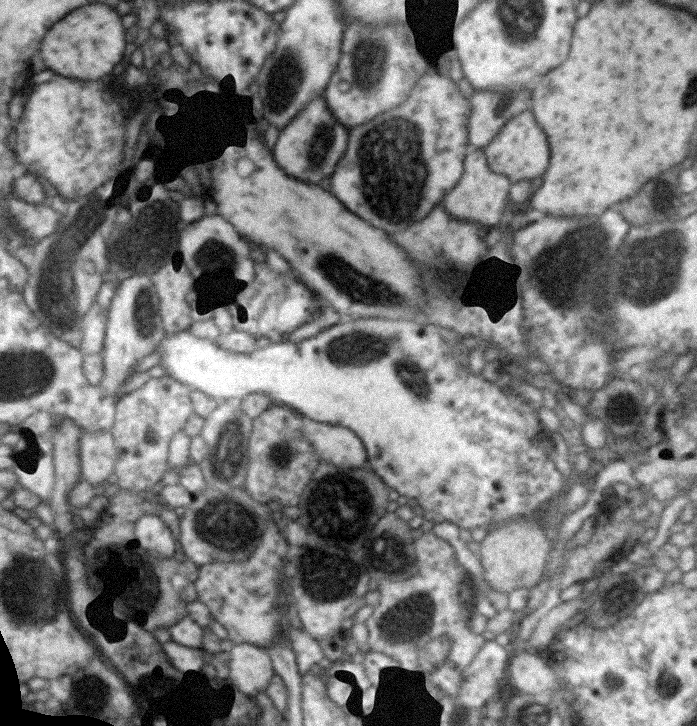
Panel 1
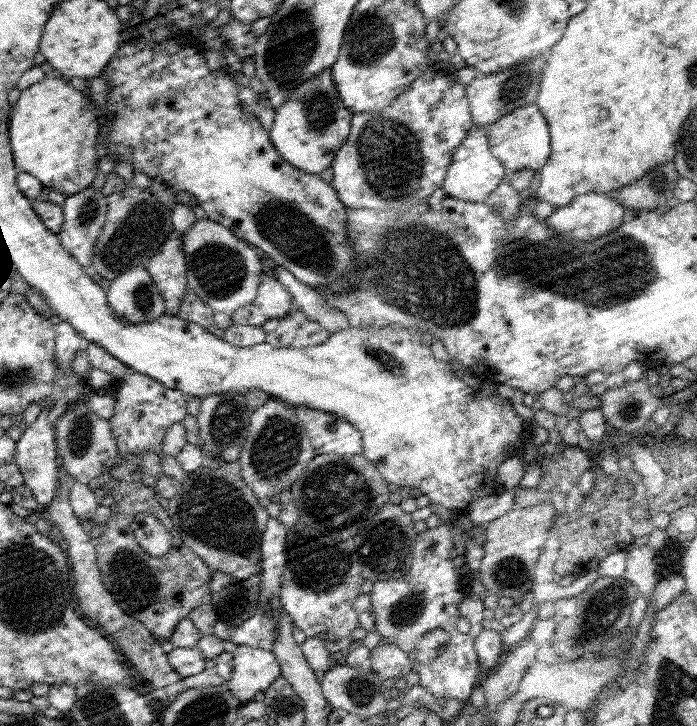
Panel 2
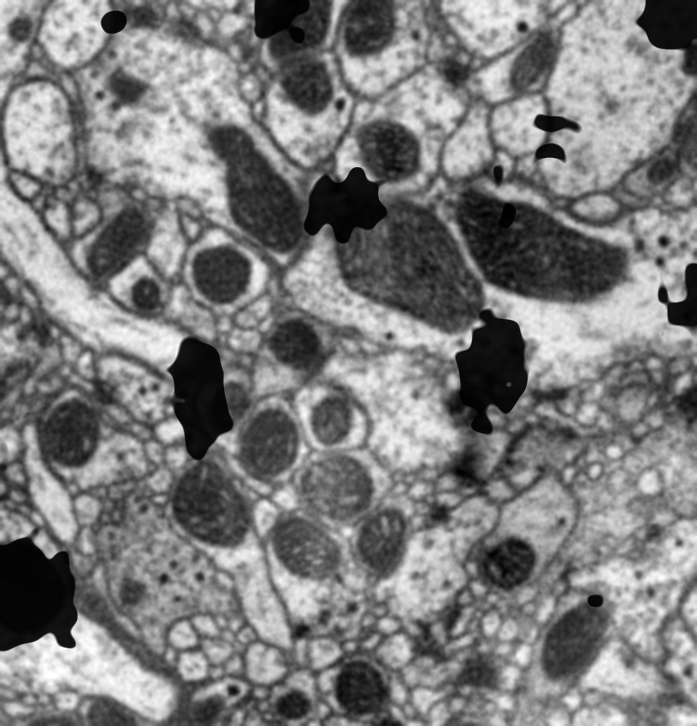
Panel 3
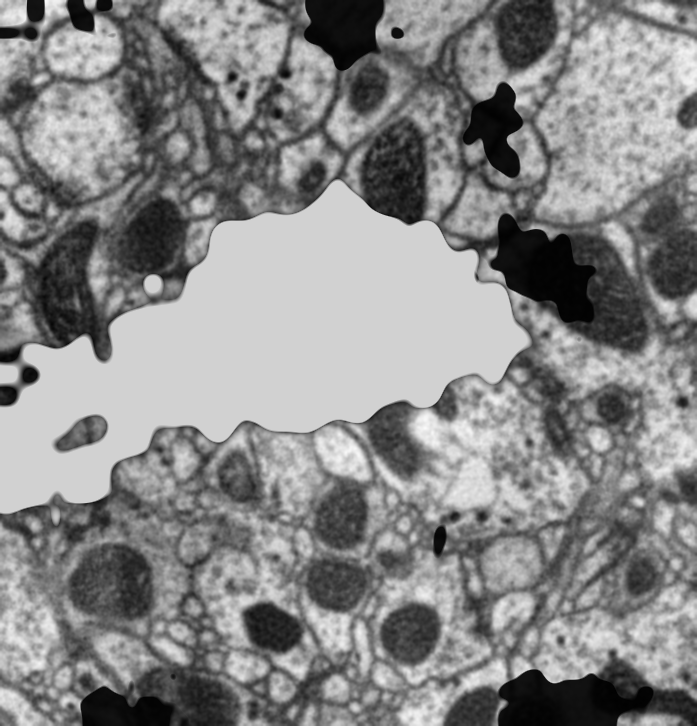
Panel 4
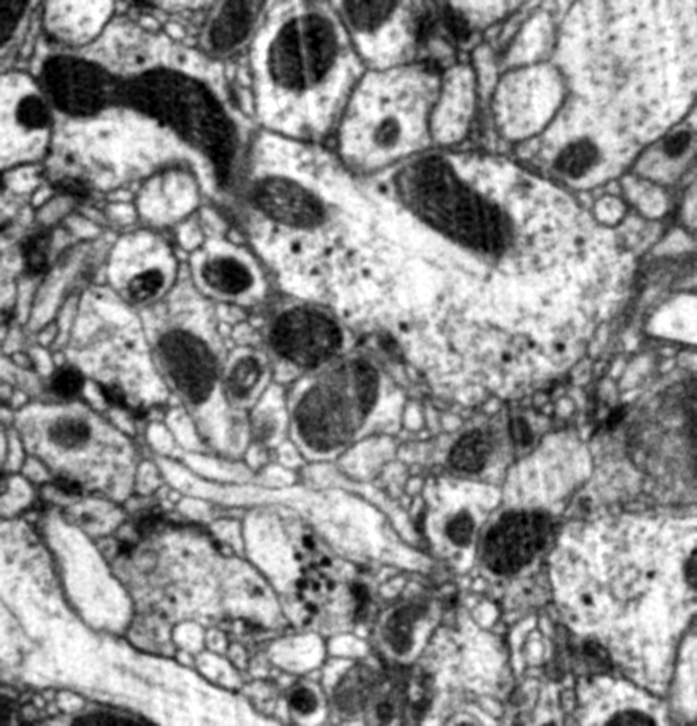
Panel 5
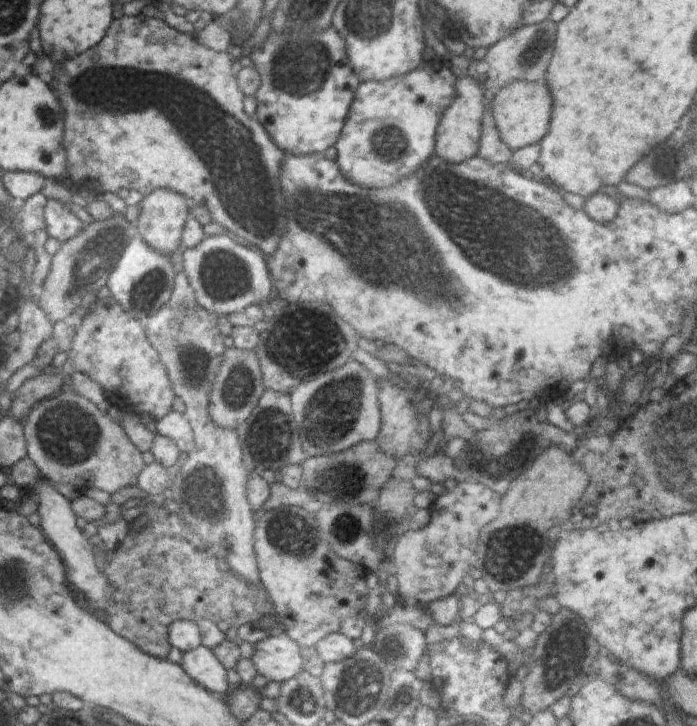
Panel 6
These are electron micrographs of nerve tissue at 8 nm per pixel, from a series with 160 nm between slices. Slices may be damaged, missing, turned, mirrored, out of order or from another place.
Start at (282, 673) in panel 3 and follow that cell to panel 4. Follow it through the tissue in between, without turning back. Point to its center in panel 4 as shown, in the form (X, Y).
(246, 667)

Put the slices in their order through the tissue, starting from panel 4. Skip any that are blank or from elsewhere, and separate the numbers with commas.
4, 1, 2, 3, 6, 5

